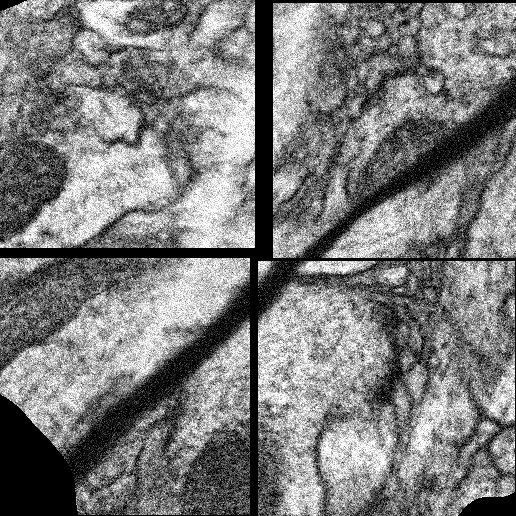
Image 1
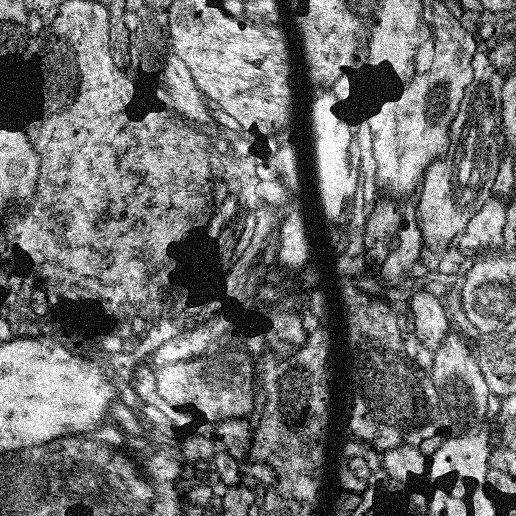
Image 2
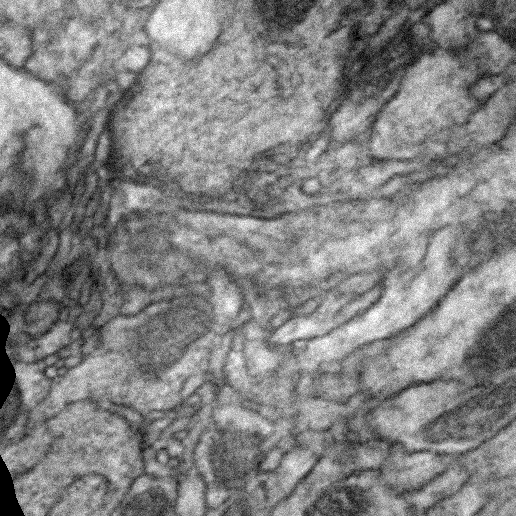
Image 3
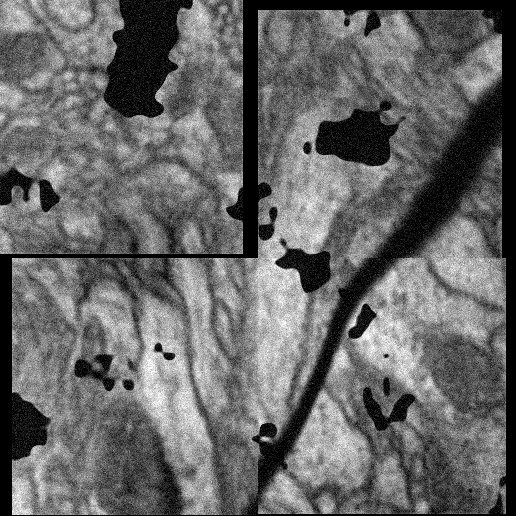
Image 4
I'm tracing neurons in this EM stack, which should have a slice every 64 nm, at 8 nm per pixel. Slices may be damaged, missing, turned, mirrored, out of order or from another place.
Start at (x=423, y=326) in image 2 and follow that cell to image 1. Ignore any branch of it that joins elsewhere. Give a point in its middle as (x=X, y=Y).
(x=222, y=16)

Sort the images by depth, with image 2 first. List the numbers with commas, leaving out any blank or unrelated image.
2, 3, 4, 1

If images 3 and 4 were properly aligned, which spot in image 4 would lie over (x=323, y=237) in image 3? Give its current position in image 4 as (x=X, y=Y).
(x=280, y=323)

